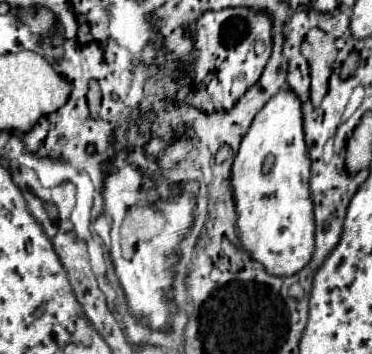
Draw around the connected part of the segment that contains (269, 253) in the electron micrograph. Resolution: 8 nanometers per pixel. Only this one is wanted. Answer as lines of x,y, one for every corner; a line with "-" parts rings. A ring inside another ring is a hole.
281,89
255,115
231,169
241,247
263,263
271,275
295,275
311,261
315,251
315,219
309,181
311,159
305,143
301,101
291,89
-
269,155
273,155
273,165
269,171
263,171

